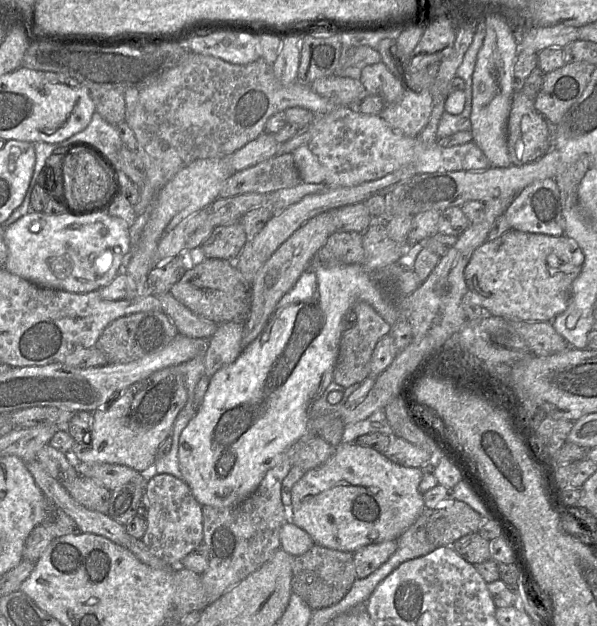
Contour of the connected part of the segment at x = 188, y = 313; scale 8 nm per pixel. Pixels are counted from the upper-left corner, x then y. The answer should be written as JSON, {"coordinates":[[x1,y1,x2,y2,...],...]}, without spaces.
{"coordinates":[[170,293,155,296,161,303,161,311,170,318,178,334,209,340,215,333,218,327,217,323,195,314]]}

